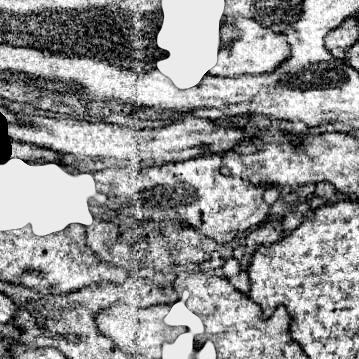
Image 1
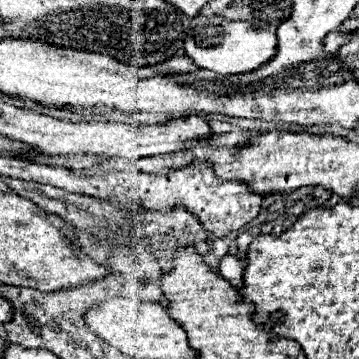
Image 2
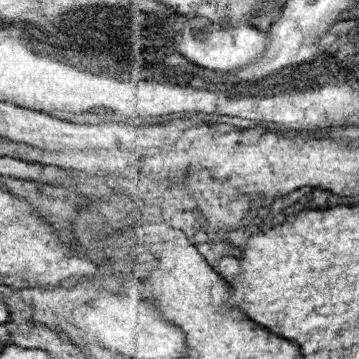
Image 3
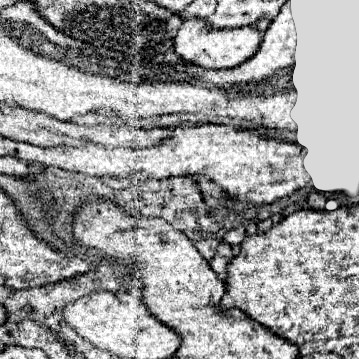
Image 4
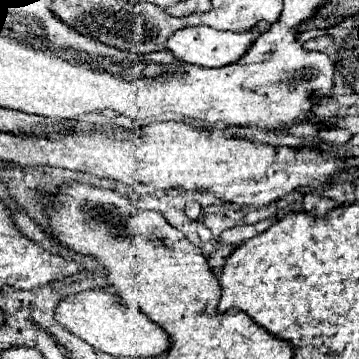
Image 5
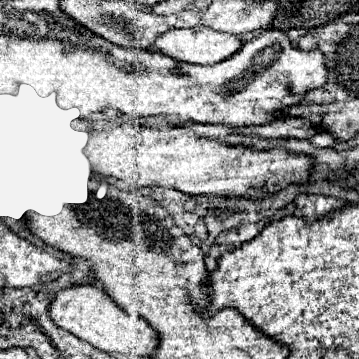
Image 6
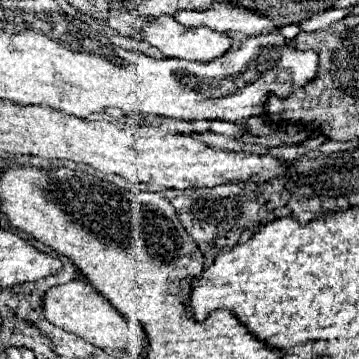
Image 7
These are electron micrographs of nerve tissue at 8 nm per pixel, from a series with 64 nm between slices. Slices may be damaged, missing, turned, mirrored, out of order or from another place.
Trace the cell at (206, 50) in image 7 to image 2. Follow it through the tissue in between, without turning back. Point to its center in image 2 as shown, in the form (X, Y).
(227, 48)

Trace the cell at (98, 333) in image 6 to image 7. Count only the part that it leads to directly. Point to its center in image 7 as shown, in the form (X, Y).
(75, 307)

